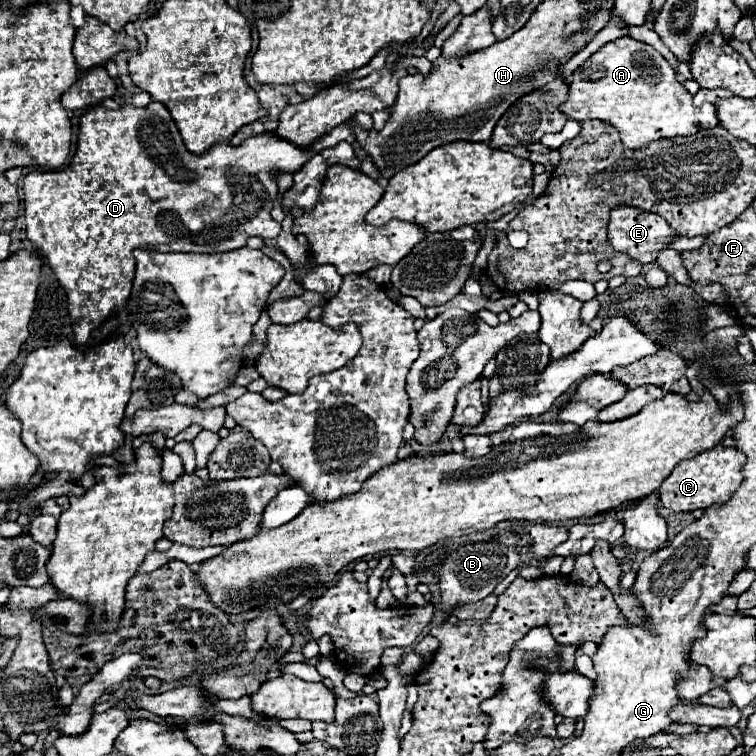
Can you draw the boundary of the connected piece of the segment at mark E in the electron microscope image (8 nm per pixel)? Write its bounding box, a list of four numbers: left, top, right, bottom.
[608,204,676,264]

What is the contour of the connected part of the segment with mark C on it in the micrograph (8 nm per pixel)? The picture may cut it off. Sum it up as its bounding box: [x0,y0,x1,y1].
[658,444,746,512]

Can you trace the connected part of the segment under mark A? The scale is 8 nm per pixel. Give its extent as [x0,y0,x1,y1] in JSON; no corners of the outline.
[560,36,718,150]

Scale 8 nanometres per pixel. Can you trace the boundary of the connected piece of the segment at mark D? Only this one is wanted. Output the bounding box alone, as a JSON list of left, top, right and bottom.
[24,102,372,344]

